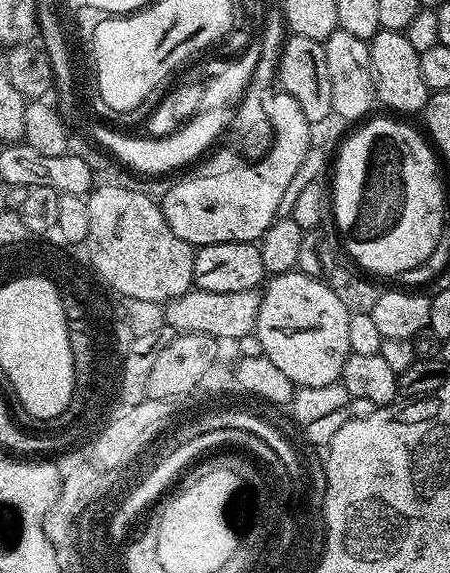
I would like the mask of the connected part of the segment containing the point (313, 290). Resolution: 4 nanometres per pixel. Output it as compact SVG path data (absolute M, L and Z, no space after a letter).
M295 271L271 276L269 280L265 282L264 288L261 290L261 295L262 302L260 303L260 315L258 316L258 328L256 332L262 344L263 354L268 359L272 359L272 363L276 363L276 367L280 367L280 371L284 371L284 375L288 375L288 379L292 379L295 386L324 387L325 385L335 384L335 382L341 378L344 363L351 355L350 348L348 347L348 319L351 313L346 310L344 303L340 303L340 298L337 297L336 291L332 291L325 280L317 277L309 277L308 275Z

